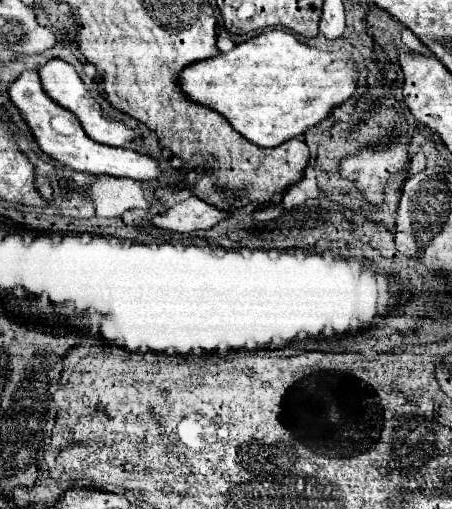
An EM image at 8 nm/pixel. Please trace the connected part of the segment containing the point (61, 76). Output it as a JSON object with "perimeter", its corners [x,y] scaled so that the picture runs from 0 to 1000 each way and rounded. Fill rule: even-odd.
{"perimeter":[[[115,114],[115,118],[106,118],[106,122],[84,138],[84,145],[88,145],[88,157],[93,157],[93,169],[97,169],[102,185],[106,185],[119,200],[128,200],[133,208],[142,208],[146,216],[164,220],[164,224],[173,228],[173,236],[177,236],[186,259],[190,259],[204,275],[212,275],[212,279],[221,279],[221,283],[239,283],[239,287],[279,287],[279,283],[288,283],[288,279],[301,275],[296,255],[283,251],[270,236],[243,236],[235,224],[226,224],[221,204],[204,193],[204,185],[195,181],[190,165],[177,157],[177,149],[173,149],[173,141],[168,141],[168,134],[164,134],[159,126],[142,122],[142,118],[133,118],[133,114]]]}

